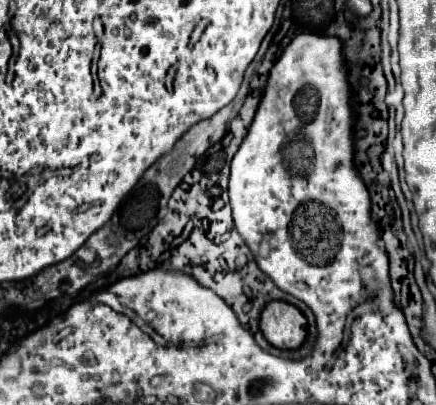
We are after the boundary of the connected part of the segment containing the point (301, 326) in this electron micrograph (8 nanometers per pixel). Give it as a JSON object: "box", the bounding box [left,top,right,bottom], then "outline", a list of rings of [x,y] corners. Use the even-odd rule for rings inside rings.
{"box":[261,301,307,349],"outline":[[[269,301],[261,313],[263,337],[279,349],[297,349],[305,341],[307,319],[287,301]]]}

